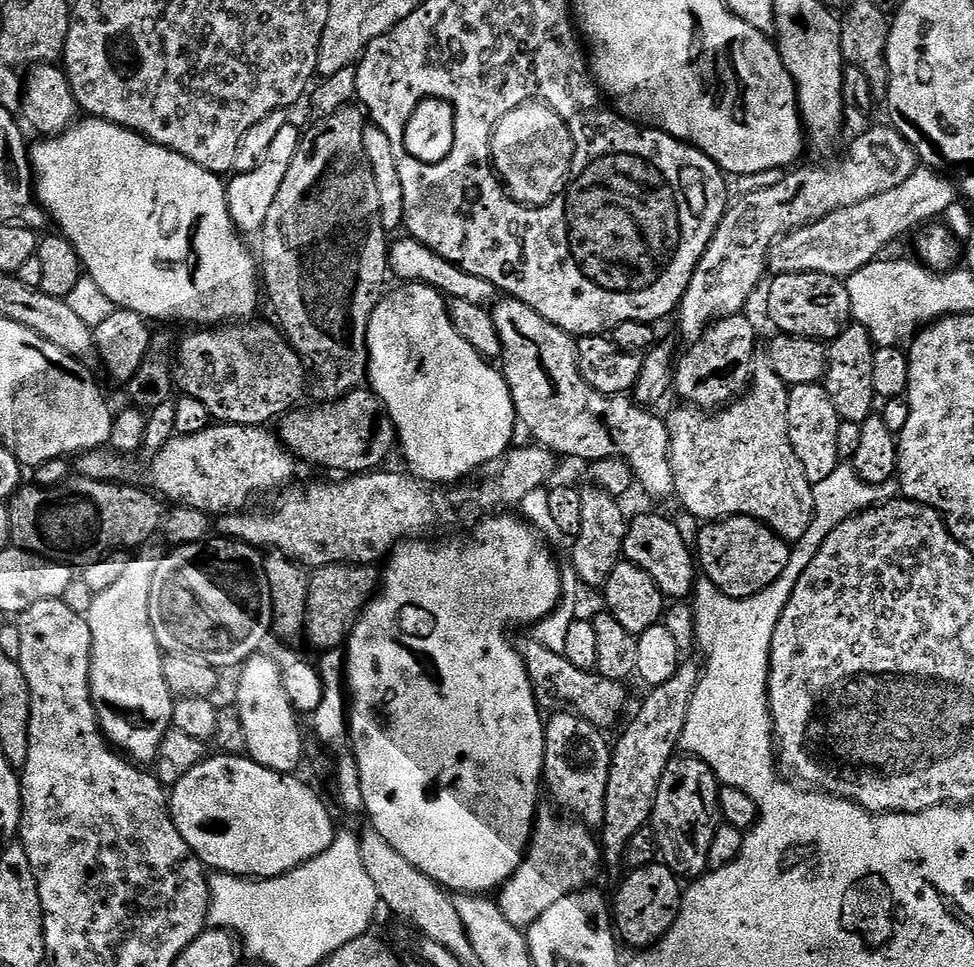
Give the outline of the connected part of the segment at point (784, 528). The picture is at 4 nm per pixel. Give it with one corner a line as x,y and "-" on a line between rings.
767,366
757,367
752,373
752,379
746,391
739,398
732,401
731,404
712,411
705,411
703,408
693,408
691,406
679,406
673,410
669,416
666,416
668,425
668,434
670,438
670,448
668,457
672,463
672,473
674,474
674,493
675,499
680,499
680,504
692,516
697,516
700,522
711,522
714,520
726,520
729,516
749,516
755,520
761,520
770,530
778,533
782,539
789,542
795,542
806,534
807,527
810,526
812,515
814,514
814,494
812,493
812,484
806,478
806,470
802,462
798,462
798,454
794,454
794,446
790,442
790,426
788,425
788,389
789,385
774,374
774,370

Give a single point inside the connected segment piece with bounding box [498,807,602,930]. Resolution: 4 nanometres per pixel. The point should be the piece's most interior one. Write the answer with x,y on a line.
562,857

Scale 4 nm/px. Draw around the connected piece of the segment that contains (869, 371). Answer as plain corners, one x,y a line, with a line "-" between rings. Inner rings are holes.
855,322
849,323
843,334
831,341
828,348
828,370
824,373
822,383
841,420
861,425
867,416
873,415
878,404
874,390
874,345
872,335
863,326

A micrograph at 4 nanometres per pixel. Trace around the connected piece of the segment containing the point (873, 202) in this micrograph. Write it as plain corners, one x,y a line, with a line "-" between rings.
919,166
902,185
889,192
834,210
822,219
779,238
767,253
767,267
773,275
824,273
847,278
877,259
894,238
947,215
950,206
957,200
957,185
947,175

